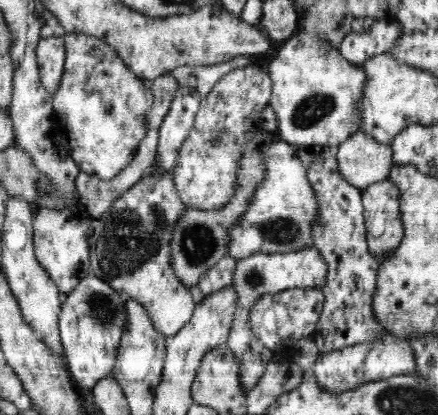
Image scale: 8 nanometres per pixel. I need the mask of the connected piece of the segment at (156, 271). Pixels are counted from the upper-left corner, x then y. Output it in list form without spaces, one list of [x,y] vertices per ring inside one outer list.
[[[165,171],[143,176],[142,180],[115,199],[109,208],[91,224],[90,274],[104,280],[109,286],[141,303],[149,319],[165,338],[177,334],[192,317],[195,302],[171,267],[169,242],[177,220],[183,216],[186,205],[174,183],[174,175]]]

